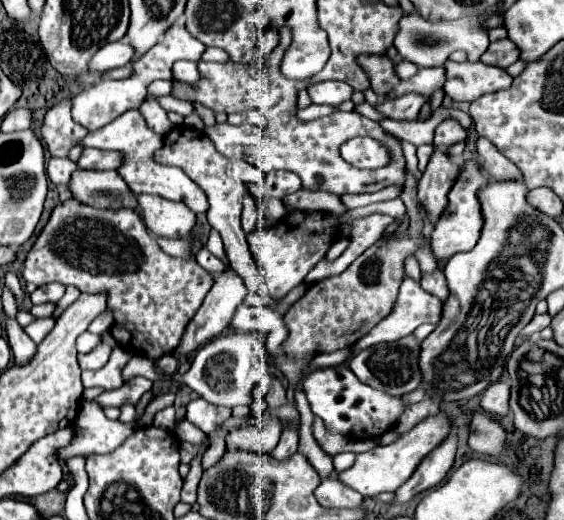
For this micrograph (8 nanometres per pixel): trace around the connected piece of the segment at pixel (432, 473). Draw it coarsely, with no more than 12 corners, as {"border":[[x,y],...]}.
{"border":[[457,433],[435,447],[395,491],[395,503],[439,485],[453,467]]}

